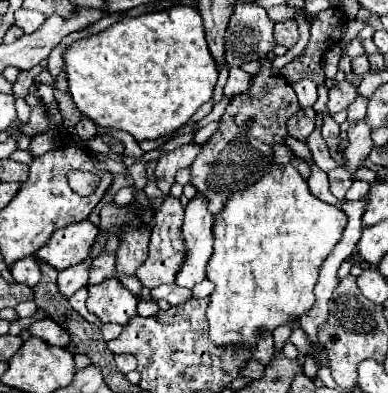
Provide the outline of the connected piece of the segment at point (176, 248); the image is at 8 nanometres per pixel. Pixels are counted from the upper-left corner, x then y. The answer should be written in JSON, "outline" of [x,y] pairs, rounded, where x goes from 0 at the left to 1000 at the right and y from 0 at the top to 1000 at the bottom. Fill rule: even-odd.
{"outline":[[[430,499],[420,509],[420,519],[399,534],[399,570],[394,570],[394,590],[389,590],[389,611],[384,611],[384,651],[353,682],[353,697],[348,697],[369,728],[405,733],[405,728],[451,718],[451,702],[466,687],[466,672],[477,667],[477,651],[482,651],[477,611],[466,595],[466,570],[472,570],[472,524],[466,524],[461,504]]]}

